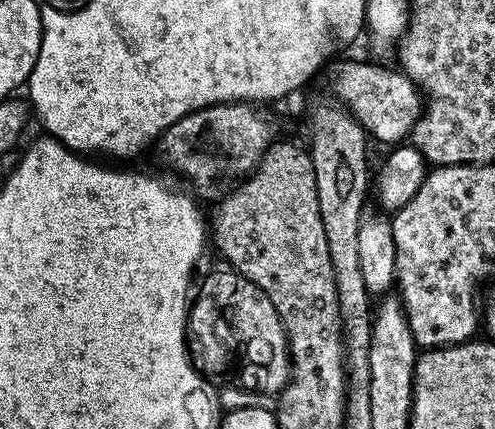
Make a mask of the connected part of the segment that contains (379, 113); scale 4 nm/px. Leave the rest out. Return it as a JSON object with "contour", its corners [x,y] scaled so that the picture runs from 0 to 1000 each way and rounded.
{"contour":[[[681,140],[657,161],[659,196],[677,226],[667,224],[729,287],[754,324],[758,317],[782,340],[818,329],[834,310],[836,287],[857,259],[857,224],[844,198],[834,196],[810,163],[794,168],[788,159],[737,149],[731,140]]]}

